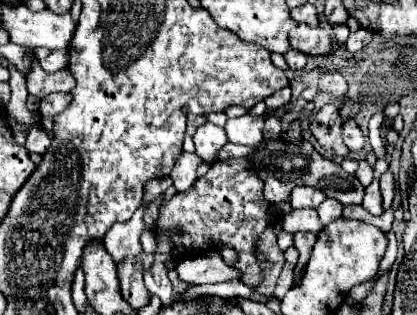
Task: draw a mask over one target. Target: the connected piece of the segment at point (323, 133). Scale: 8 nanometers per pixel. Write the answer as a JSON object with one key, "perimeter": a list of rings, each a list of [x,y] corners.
{"perimeter":[[[334,103],[324,105],[310,117],[310,133],[328,153],[340,157],[348,155],[348,147],[342,141],[342,121]]]}

